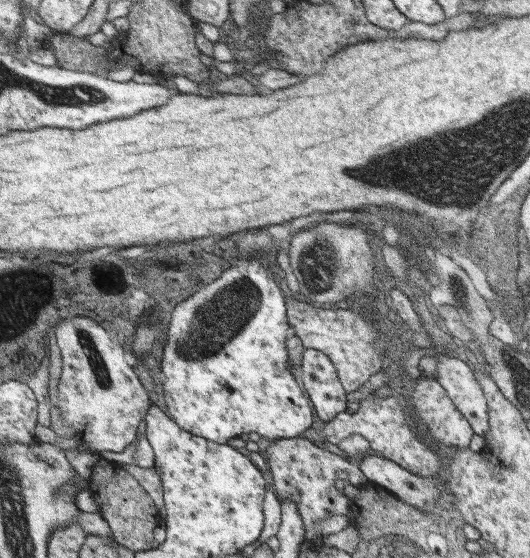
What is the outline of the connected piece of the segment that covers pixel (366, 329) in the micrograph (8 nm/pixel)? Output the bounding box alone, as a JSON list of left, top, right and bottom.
[287,295,385,392]

